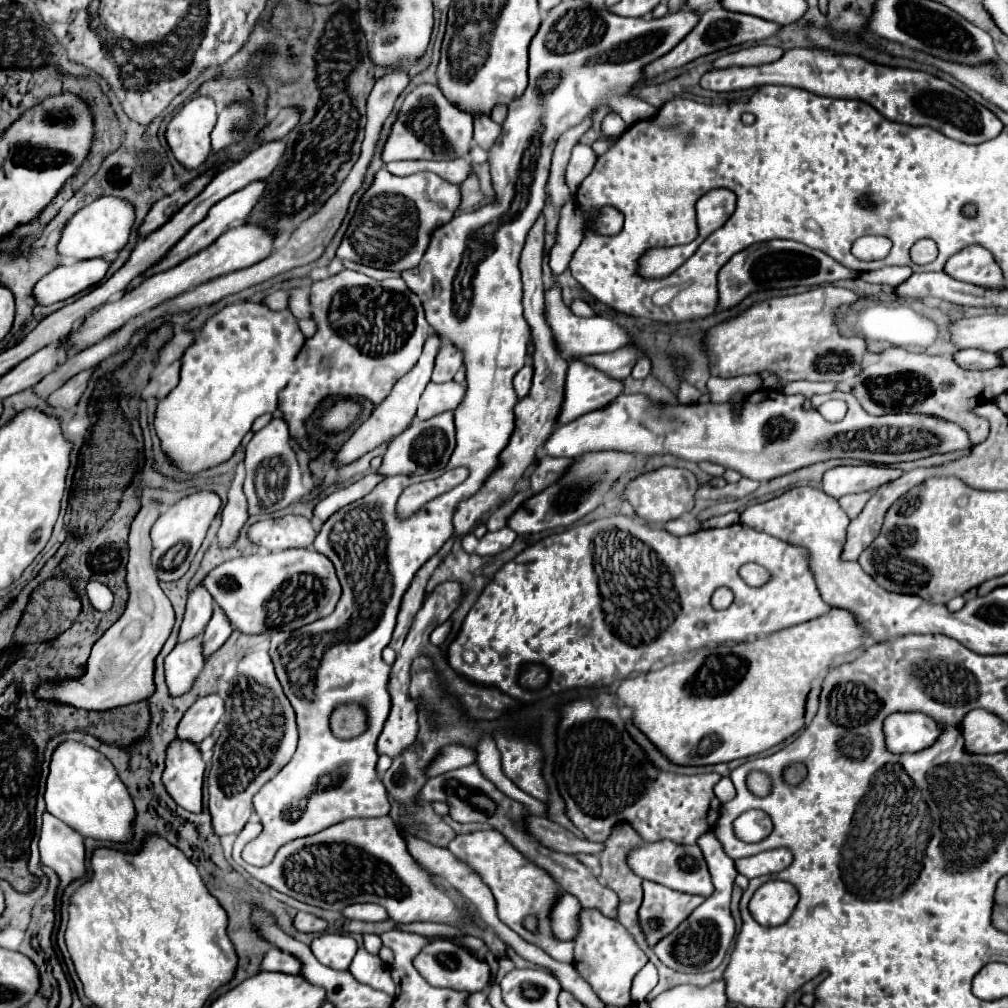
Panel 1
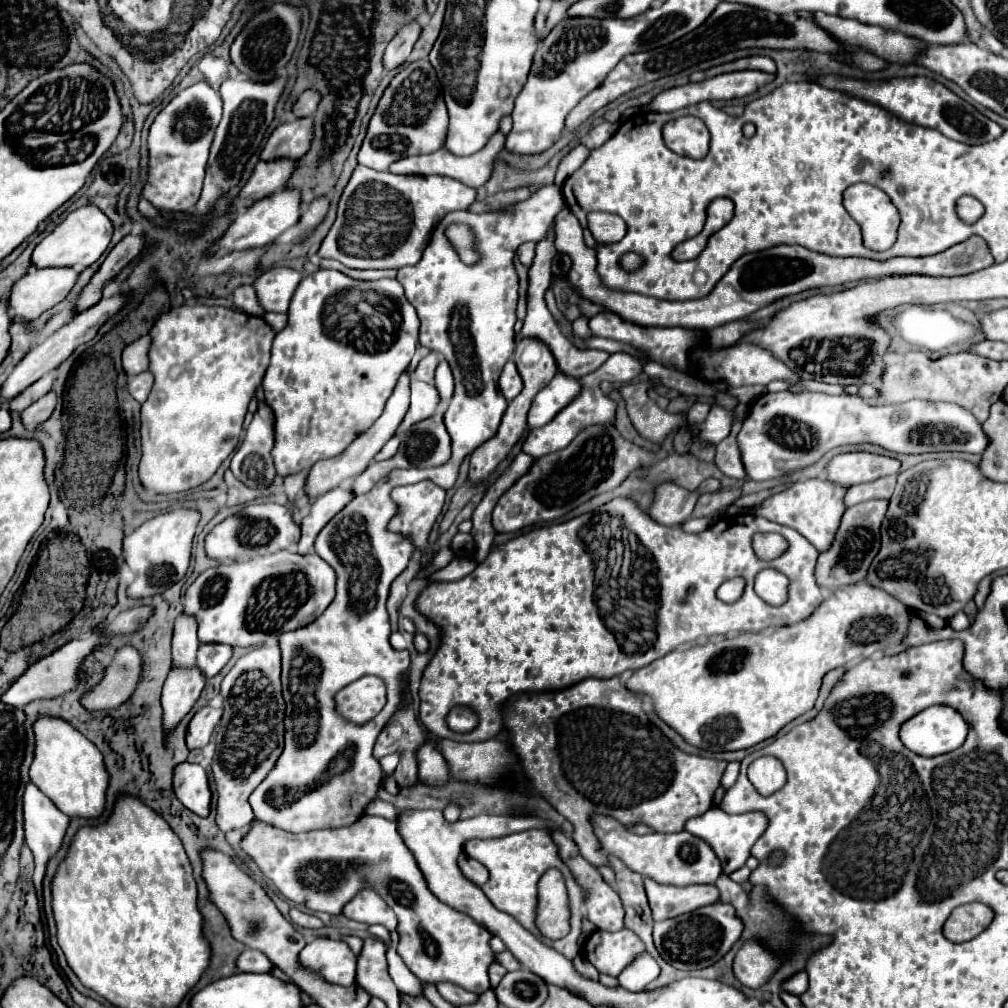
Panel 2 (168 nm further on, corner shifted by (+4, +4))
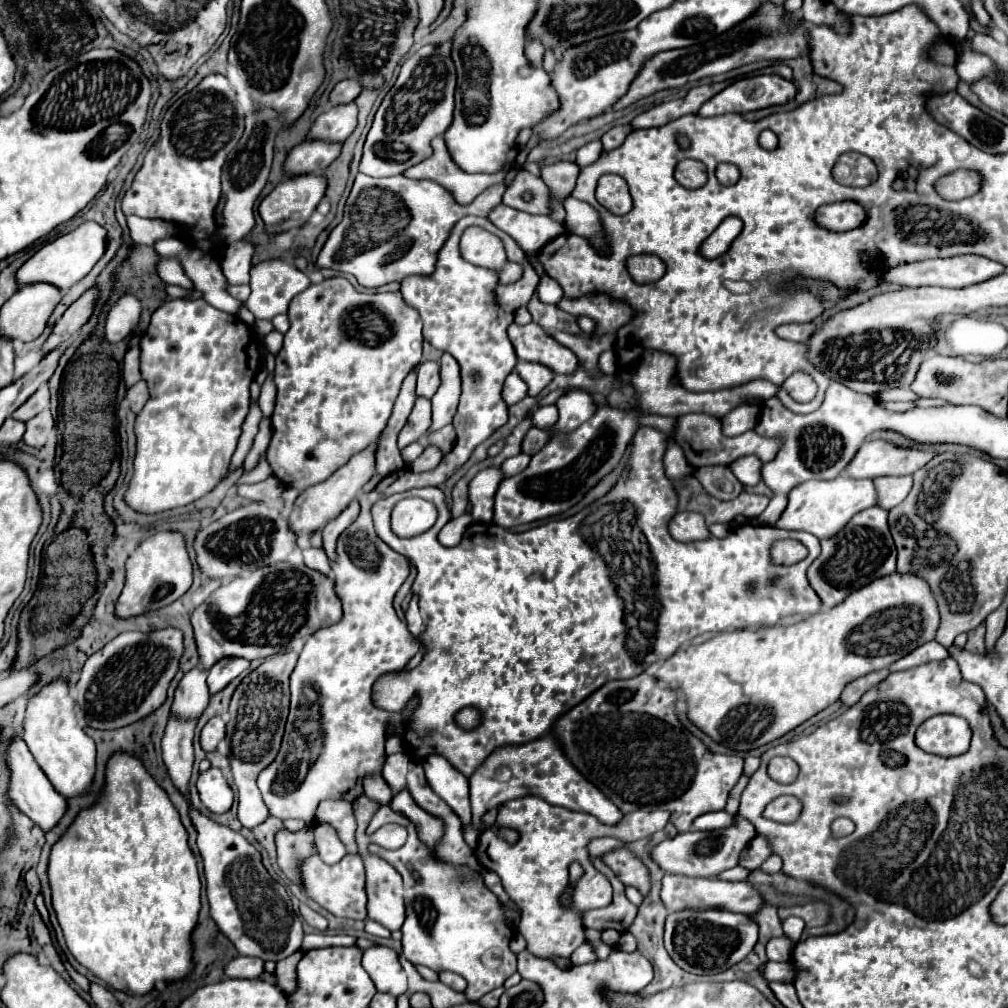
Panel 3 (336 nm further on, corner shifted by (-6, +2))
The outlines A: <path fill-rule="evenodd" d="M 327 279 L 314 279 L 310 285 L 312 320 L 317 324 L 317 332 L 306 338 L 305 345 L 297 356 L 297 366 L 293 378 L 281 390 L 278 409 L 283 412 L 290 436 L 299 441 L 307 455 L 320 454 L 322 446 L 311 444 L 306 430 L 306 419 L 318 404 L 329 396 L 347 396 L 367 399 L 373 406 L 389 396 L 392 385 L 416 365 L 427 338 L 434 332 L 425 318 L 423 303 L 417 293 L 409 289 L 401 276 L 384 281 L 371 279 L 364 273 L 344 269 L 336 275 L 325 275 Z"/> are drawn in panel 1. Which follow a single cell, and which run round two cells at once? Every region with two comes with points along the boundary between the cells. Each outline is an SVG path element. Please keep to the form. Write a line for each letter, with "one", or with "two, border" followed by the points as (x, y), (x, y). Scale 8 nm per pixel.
A: one

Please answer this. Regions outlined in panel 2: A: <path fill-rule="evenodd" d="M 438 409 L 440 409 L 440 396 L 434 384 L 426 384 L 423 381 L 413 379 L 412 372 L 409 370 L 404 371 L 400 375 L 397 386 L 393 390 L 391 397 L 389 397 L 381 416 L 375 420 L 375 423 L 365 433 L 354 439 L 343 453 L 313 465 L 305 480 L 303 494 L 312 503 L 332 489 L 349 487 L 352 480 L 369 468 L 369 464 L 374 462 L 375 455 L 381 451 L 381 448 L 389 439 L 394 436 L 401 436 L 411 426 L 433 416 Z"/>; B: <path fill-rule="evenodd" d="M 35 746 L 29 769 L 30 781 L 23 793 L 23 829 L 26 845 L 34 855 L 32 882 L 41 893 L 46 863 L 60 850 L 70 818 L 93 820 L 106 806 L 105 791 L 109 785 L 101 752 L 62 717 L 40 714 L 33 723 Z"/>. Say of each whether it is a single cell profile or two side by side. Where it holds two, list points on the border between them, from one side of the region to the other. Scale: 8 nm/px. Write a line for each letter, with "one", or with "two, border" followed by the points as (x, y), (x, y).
A: two, border (413, 379), (409, 383), (409, 404), (397, 426), (396, 435)
B: two, border (30, 781), (50, 799), (70, 817)

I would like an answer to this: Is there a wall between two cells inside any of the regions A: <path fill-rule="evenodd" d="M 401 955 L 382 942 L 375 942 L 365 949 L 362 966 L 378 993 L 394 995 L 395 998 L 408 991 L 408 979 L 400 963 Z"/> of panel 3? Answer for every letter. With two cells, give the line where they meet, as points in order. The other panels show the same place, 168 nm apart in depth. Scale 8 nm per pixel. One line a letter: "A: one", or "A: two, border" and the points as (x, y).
A: one

